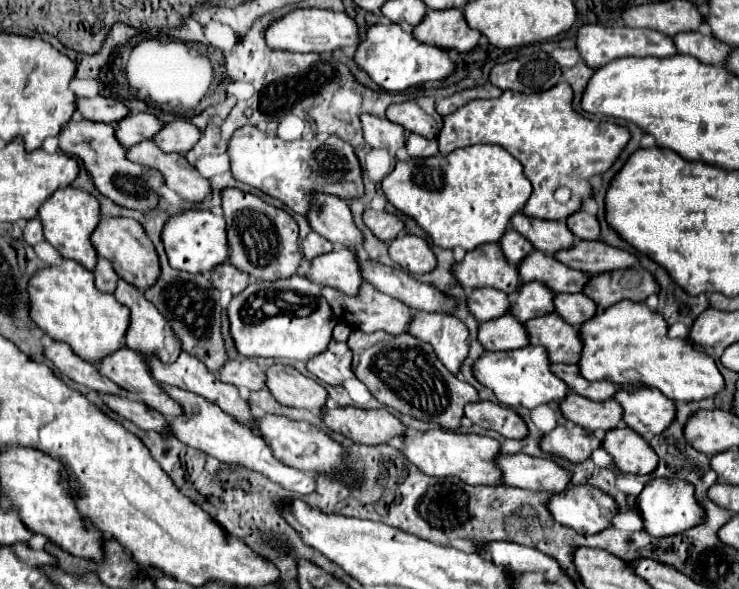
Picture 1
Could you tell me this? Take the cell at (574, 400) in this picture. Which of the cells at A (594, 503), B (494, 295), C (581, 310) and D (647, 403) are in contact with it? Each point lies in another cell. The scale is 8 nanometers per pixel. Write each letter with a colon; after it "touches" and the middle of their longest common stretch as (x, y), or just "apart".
A: apart
B: apart
C: apart
D: touches (622, 409)

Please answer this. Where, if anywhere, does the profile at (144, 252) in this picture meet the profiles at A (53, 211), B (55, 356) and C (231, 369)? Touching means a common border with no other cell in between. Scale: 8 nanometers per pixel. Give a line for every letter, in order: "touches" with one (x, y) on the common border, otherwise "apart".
A: touches (91, 239)
B: apart
C: apart

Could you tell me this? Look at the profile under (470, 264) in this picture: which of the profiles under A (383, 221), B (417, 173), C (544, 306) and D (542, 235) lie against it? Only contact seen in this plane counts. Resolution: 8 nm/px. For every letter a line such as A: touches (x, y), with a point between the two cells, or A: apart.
A: apart
B: touches (482, 246)
C: touches (517, 289)
D: apart

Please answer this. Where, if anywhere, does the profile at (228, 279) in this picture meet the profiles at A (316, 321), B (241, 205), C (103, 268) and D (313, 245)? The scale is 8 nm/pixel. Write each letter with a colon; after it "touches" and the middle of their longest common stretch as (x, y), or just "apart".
A: touches (243, 289)
B: touches (240, 270)
C: apart
D: apart

